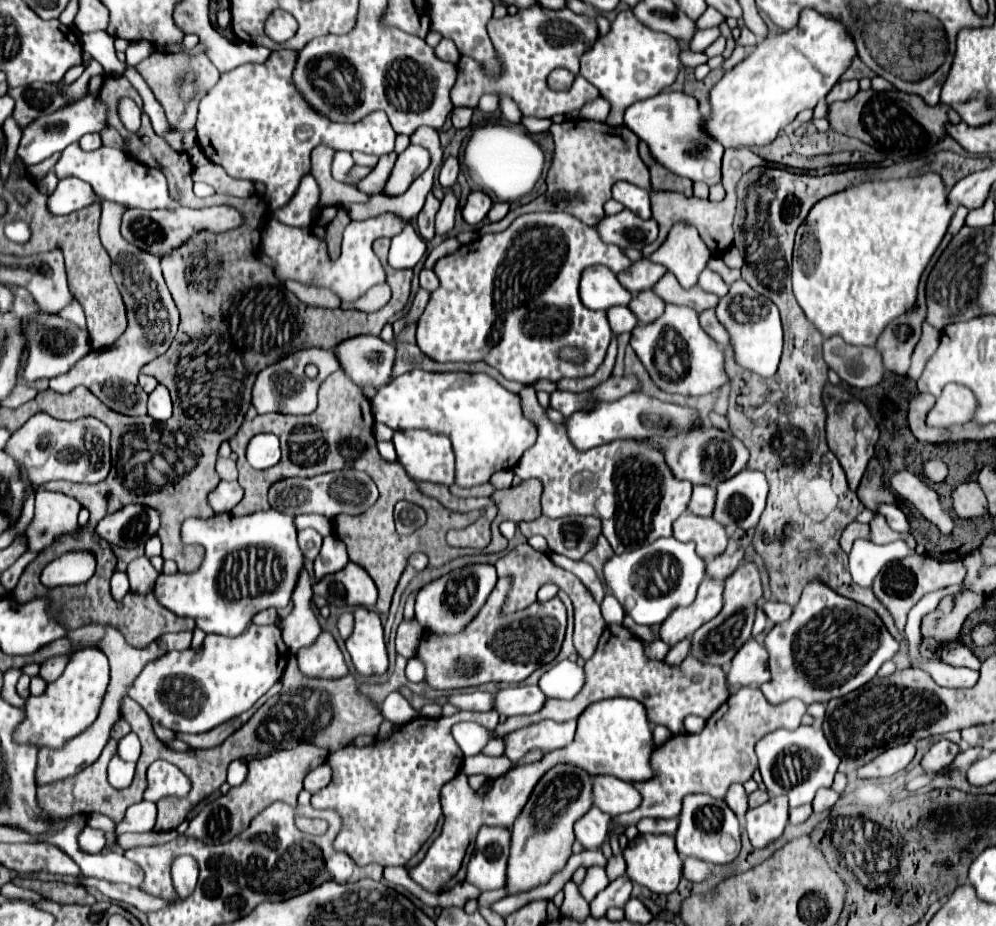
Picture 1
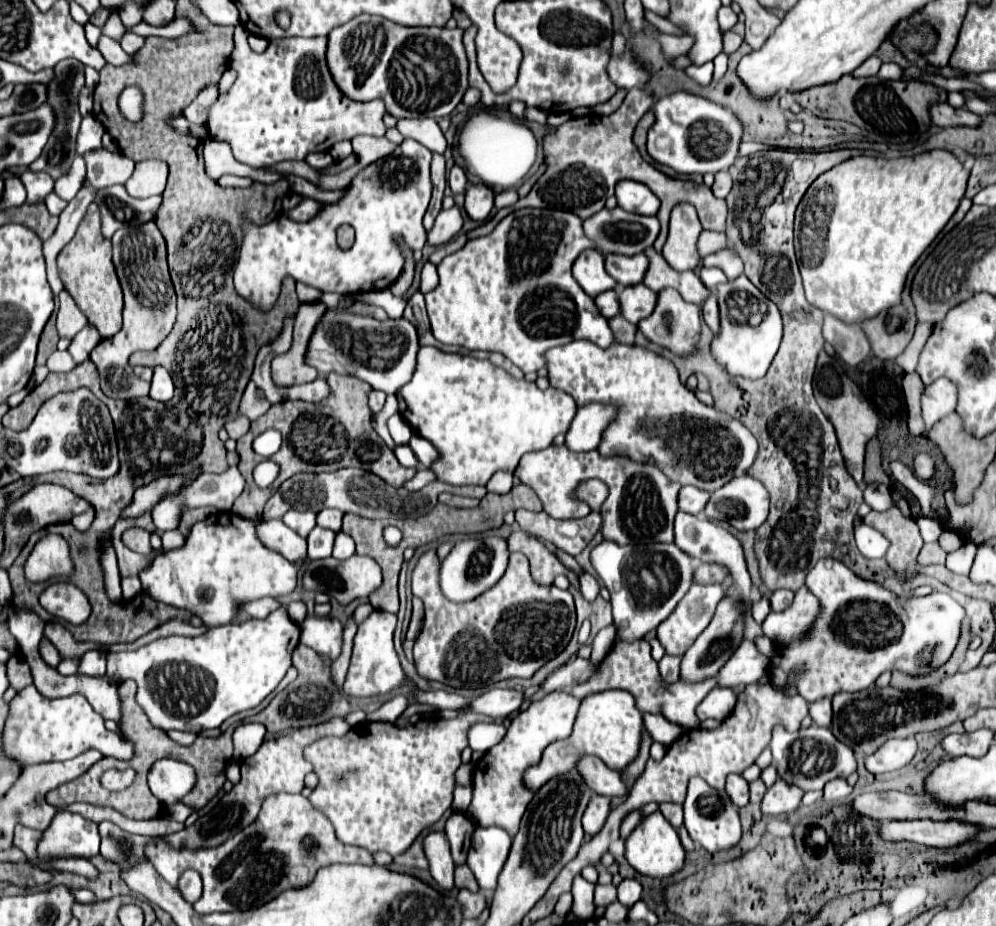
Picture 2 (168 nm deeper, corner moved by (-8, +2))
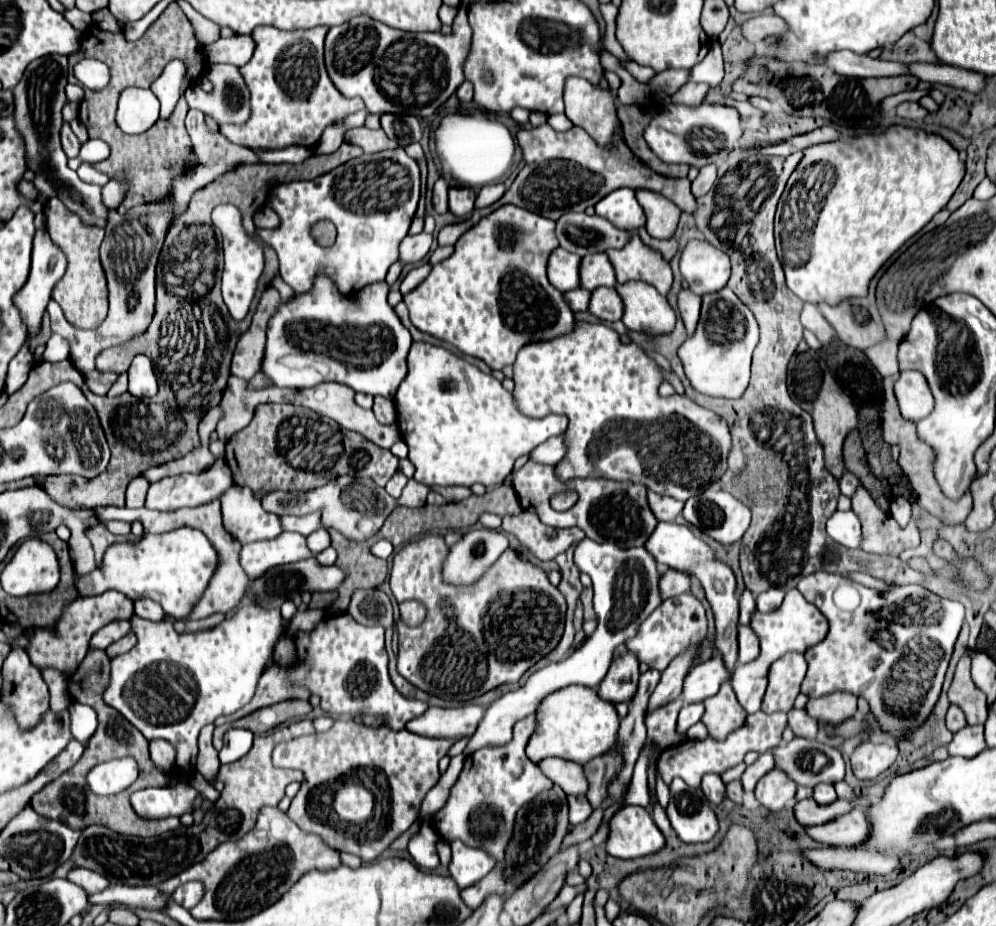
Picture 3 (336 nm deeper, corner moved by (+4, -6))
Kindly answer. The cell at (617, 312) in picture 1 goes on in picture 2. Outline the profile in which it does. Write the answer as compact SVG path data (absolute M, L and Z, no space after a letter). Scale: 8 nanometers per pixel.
M605 290L605 294L597 294L595 306L605 318L613 318L619 314L619 302L617 302L617 292L615 290Z

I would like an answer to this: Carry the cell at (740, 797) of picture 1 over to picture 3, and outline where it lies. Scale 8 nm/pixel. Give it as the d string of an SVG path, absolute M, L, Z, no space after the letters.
M705 774L703 782L701 782L701 788L703 788L705 796L709 798L709 802L715 804L715 806L719 806L723 802L723 798L727 796L723 780L719 776L715 776L715 774Z

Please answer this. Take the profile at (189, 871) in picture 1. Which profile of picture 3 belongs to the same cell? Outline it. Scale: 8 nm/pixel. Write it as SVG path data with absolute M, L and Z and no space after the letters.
M187 882L187 884L181 884L175 890L175 902L189 910L189 908L193 908L201 900L201 894L203 894L201 882Z

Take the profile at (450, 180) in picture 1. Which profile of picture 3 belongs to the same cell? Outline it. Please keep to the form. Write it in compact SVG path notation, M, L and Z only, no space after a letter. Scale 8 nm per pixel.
M439 178L433 186L433 206L435 206L435 212L439 214L445 214L449 208L447 208L447 192L449 192L449 184L445 178Z

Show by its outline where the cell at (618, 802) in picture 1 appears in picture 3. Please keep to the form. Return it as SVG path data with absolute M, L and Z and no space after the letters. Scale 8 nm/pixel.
M547 758L545 762L541 762L539 768L553 784L559 784L565 790L565 794L579 796L579 794L587 794L589 790L589 782L583 772L583 766L579 766L577 762Z

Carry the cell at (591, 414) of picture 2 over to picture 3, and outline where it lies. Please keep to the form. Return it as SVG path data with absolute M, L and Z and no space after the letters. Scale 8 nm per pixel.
M561 434L561 436L549 438L541 446L537 446L531 452L531 460L537 460L541 464L557 464L565 458L565 454L567 454L567 444L565 444L565 436Z

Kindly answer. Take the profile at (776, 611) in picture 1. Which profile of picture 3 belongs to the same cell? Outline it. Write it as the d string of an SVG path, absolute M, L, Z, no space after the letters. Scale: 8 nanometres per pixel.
M767 590L763 594L757 596L757 610L759 612L771 612L771 610L777 610L783 602L783 596L785 592L783 590Z

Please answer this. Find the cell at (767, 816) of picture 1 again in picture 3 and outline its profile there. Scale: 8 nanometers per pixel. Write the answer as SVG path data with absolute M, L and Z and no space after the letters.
M773 768L765 774L755 788L755 798L765 806L769 812L781 812L793 798L795 798L795 782L789 782L781 770Z

